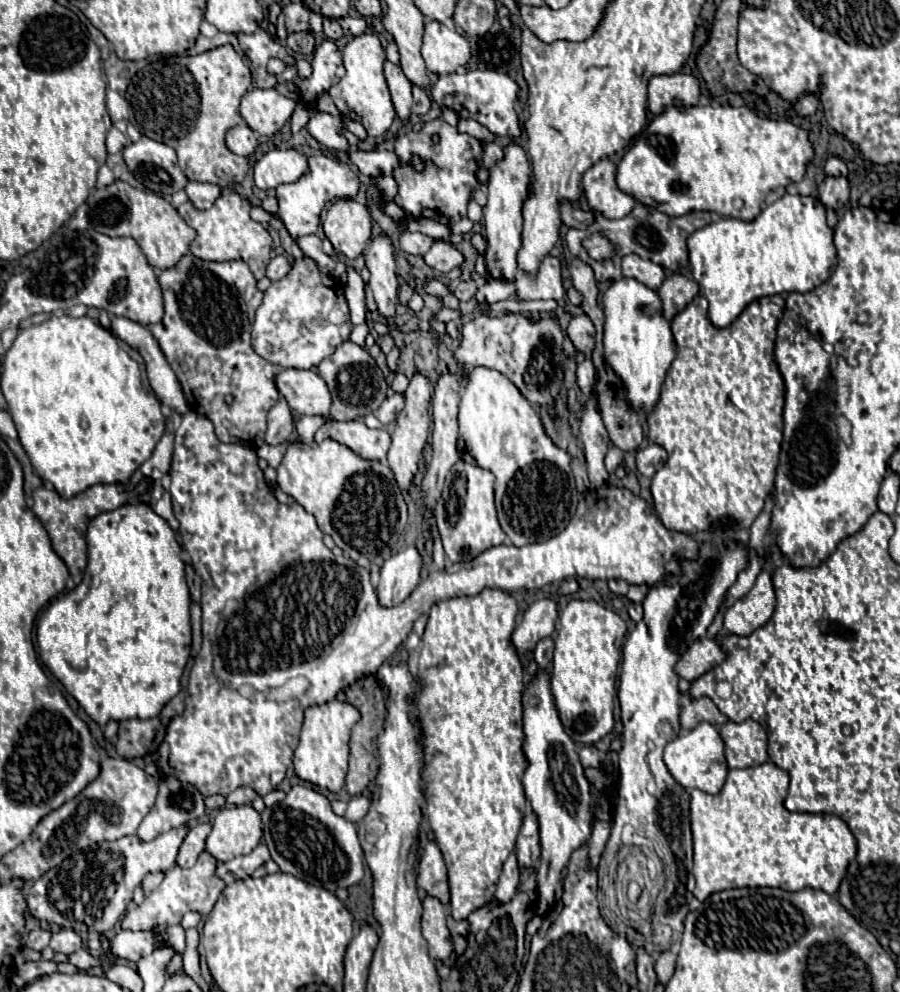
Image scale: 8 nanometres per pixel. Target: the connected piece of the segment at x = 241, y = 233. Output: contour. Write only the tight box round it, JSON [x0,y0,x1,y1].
[177,192,271,280]

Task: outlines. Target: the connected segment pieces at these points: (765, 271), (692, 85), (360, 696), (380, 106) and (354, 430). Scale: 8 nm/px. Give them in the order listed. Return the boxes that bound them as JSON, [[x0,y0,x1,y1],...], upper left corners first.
[[687,194,837,328],[649,74,699,116],[337,676,385,796],[329,34,397,136],[315,420,391,460]]

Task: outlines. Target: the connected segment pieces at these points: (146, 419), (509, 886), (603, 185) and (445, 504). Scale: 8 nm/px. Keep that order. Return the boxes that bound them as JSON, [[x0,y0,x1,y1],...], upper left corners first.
[[1,316,165,498],[495,854,519,902],[583,158,635,218],[435,460,505,562]]

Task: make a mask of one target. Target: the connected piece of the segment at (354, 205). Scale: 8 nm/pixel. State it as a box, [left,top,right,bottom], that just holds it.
[323,200,371,260]

